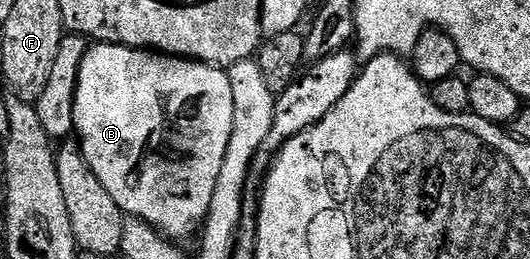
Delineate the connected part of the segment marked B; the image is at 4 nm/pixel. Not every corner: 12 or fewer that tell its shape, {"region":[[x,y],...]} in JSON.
{"region":[[95,42],[74,135],[127,216],[197,236],[227,72]]}

